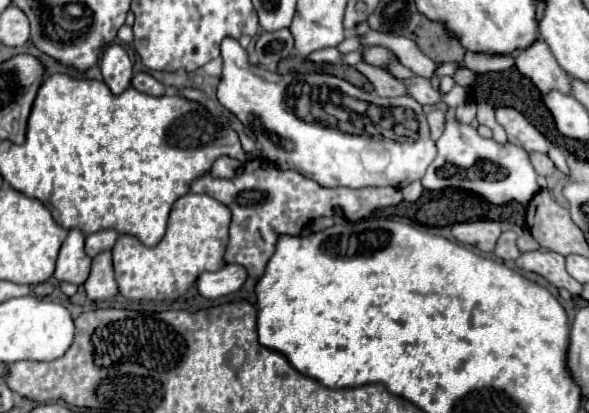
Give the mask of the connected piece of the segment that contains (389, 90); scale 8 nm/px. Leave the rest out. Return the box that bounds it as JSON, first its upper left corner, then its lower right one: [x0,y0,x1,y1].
[356,62,406,98]

